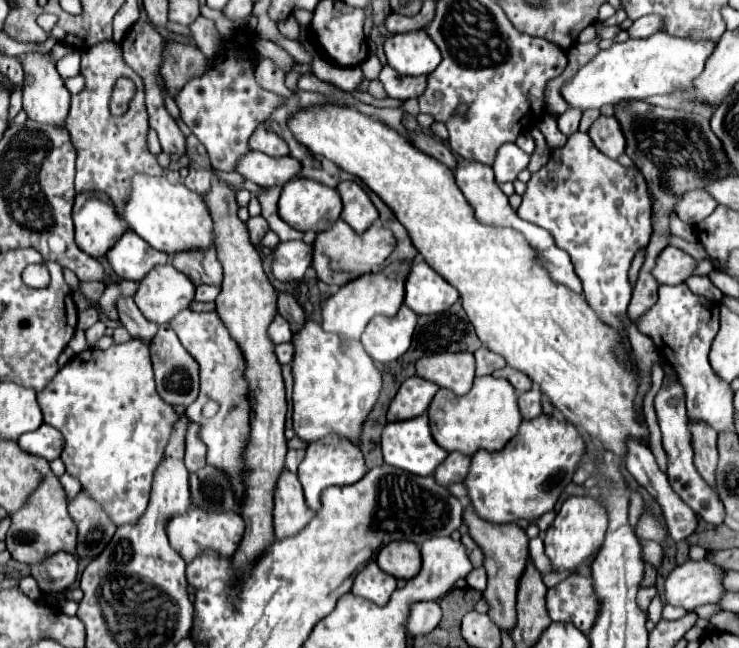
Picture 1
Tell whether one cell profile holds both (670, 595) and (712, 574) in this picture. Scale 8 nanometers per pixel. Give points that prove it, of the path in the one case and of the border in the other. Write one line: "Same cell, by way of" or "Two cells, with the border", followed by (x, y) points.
Same cell, by way of (692, 581)

